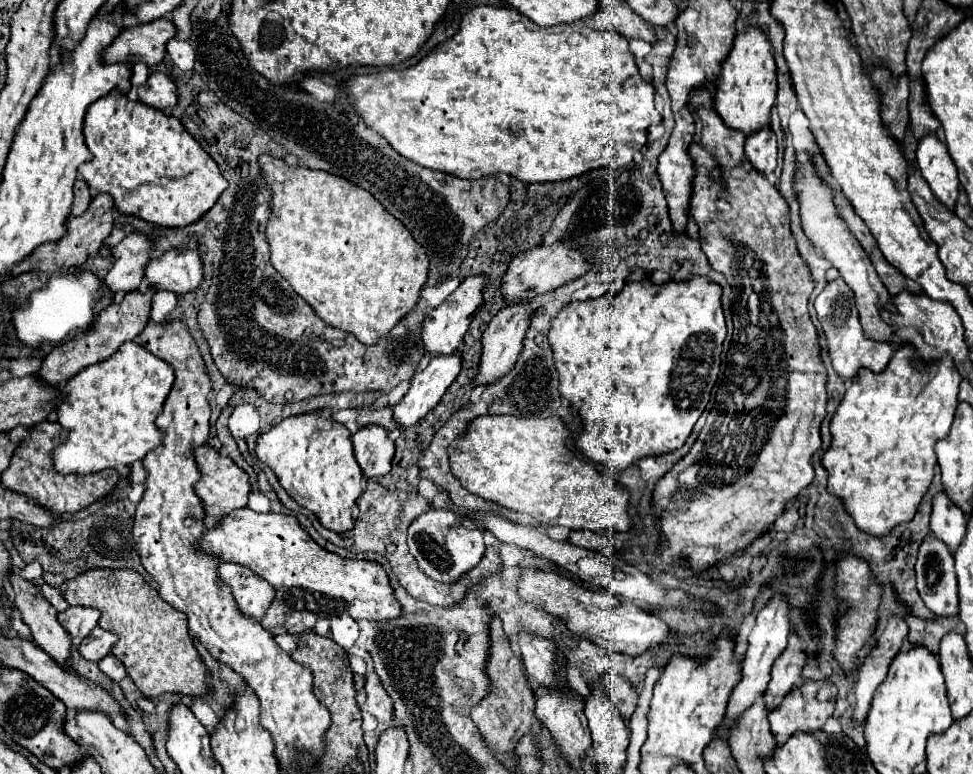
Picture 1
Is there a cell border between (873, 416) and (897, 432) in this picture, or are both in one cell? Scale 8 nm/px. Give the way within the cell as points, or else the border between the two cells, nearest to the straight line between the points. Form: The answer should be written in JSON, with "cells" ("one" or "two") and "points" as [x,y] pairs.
{"cells":"one","points":[[883,425]]}

